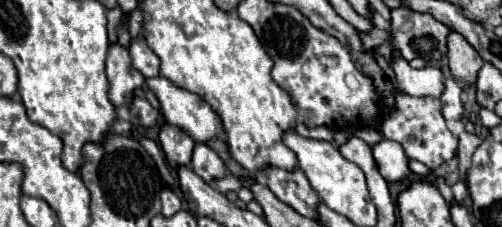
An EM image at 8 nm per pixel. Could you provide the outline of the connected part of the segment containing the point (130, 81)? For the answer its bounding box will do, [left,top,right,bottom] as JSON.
[106,45,146,109]

